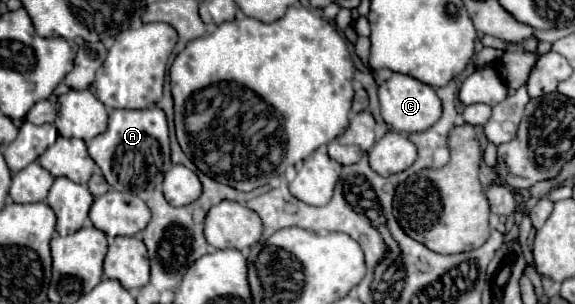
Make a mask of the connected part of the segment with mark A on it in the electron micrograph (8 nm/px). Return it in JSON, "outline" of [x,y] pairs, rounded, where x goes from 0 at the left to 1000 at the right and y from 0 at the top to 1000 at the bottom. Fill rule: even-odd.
{"outline":[[[275,349],[250,362],[195,362],[188,428],[170,441],[153,474],[153,500],[198,625],[233,638],[268,625],[275,605],[282,605],[285,572],[299,553],[289,375]]]}

